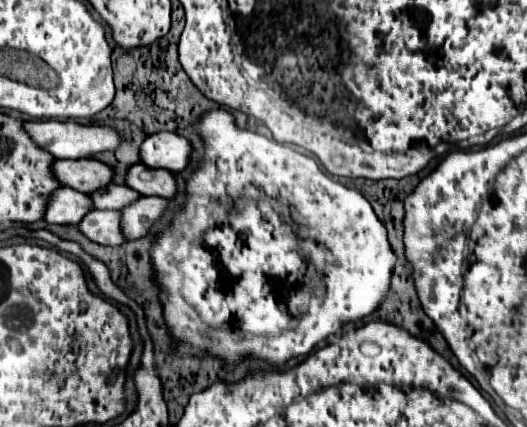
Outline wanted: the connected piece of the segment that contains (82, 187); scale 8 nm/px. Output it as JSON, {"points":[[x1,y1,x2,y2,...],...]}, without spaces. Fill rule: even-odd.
{"points":[[93,158,55,160,51,164,51,172,59,182,59,186,67,186,83,194,107,186,113,176,113,170,109,166,103,166,103,162]]}

